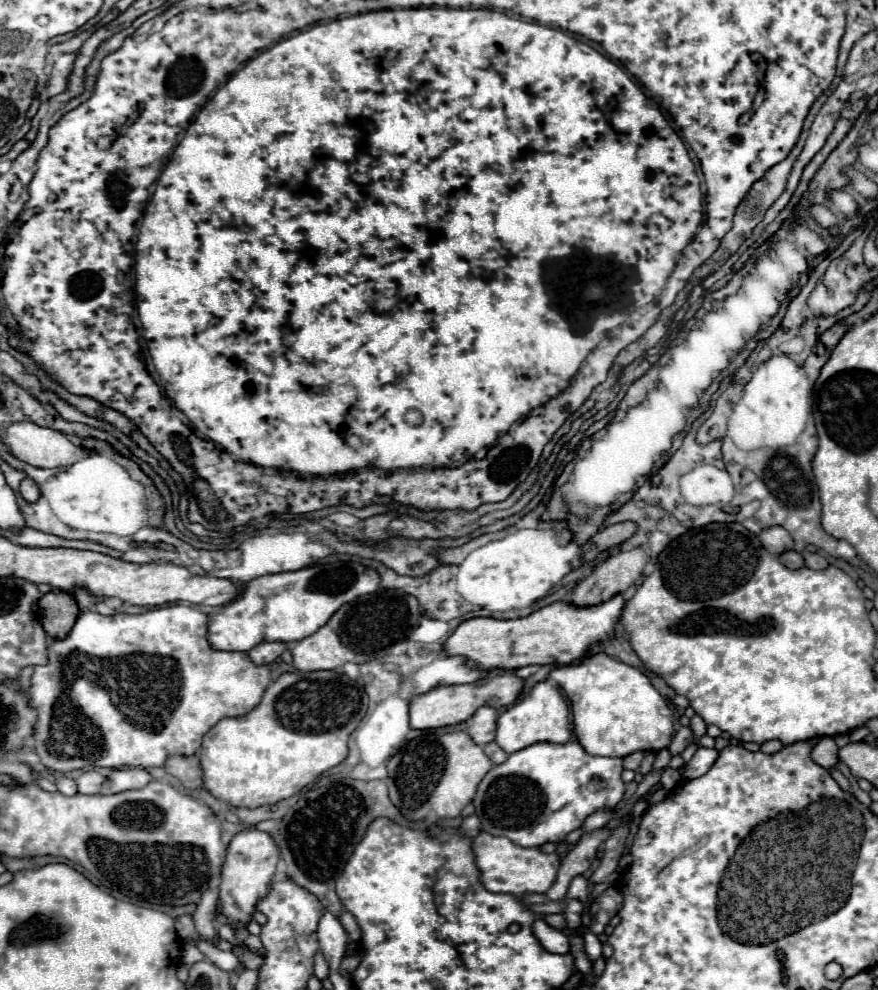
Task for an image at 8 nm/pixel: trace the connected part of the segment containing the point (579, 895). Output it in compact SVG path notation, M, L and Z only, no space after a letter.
M575 877L569 885L569 891L567 891L567 899L579 899L583 903L586 902L588 895L588 881L585 881L585 877Z

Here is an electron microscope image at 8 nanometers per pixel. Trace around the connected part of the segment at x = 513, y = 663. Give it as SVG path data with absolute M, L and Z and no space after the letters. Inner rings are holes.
M621 595L611 597L609 601L603 601L599 605L591 605L591 607L577 607L571 603L553 603L547 605L539 611L533 611L527 617L521 619L491 619L491 617L477 617L477 619L469 619L463 621L457 631L447 639L445 643L445 653L447 655L465 655L469 661L473 661L477 667L481 669L515 669L515 667L525 667L525 665L569 665L573 661L577 661L579 657L585 655L585 651L599 643L599 641L607 641L613 631L615 631L615 621L621 617L621 609L625 605L625 599Z

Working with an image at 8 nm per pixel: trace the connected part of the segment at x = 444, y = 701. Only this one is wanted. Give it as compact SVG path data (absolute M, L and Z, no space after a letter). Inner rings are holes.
M495 675L487 677L475 683L465 685L447 685L447 687L435 687L423 695L415 695L409 703L409 725L413 729L437 729L437 727L449 727L457 725L465 719L469 719L481 705L493 705L495 709L501 709L517 699L517 695L523 689L523 681L517 675Z

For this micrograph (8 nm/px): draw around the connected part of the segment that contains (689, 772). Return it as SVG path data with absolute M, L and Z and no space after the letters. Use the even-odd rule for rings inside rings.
M699 747L697 753L693 755L693 759L687 763L685 767L685 773L683 773L683 779L695 779L695 777L701 777L705 775L711 765L715 763L717 759L717 749L705 749L705 747Z

